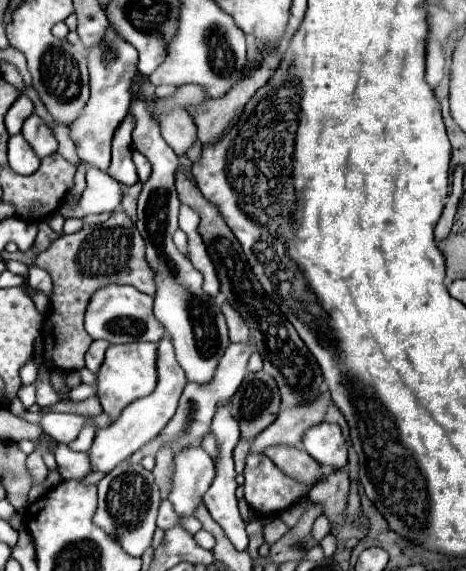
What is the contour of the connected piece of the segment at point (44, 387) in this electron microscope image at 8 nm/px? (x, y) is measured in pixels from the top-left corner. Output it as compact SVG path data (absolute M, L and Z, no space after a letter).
M48 374L42 376L40 384L38 384L38 398L36 398L36 404L40 408L48 408L48 406L54 406L56 402L60 402L60 396L50 388L50 380L48 380Z

